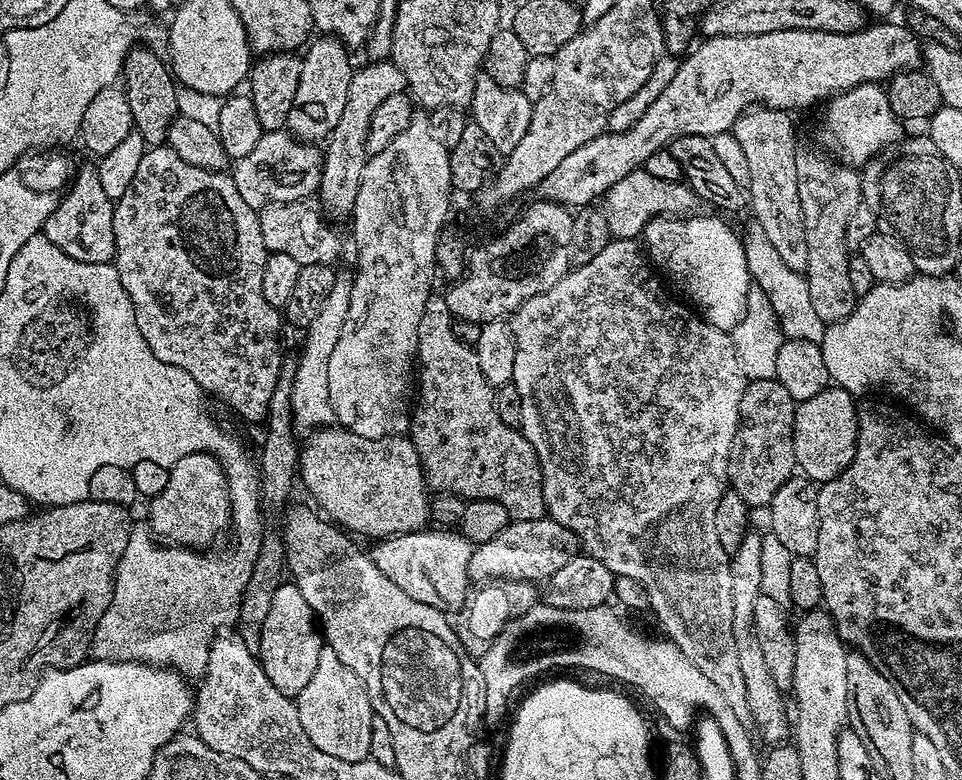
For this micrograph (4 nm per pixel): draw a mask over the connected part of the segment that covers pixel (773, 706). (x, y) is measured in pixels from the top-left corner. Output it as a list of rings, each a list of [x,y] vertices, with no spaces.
[[[749,530],[744,533],[738,550],[730,553],[730,602],[734,602],[734,646],[738,650],[738,670],[742,670],[742,682],[746,682],[746,702],[750,702],[750,714],[755,731],[765,740],[765,745],[783,744],[789,739],[794,724],[790,719],[790,704],[784,701],[785,693],[770,678],[766,657],[758,646],[758,636],[754,634],[754,602],[761,596],[762,586],[762,542],[764,536]]]

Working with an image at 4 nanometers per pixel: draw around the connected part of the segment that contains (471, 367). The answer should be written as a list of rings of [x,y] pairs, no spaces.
[[[444,295],[428,296],[426,307],[422,309],[422,322],[418,322],[418,395],[410,412],[410,439],[418,450],[424,482],[436,494],[449,492],[467,501],[502,502],[512,520],[545,519],[542,470],[534,454],[534,446],[530,446],[519,428],[506,426],[506,422],[498,418],[498,410],[494,410],[494,385],[486,382],[482,375],[475,347],[454,338],[453,323],[454,318],[450,314],[450,306],[446,306]]]

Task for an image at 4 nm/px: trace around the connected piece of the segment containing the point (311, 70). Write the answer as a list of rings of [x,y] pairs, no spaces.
[[[327,34],[315,37],[305,49],[301,60],[302,71],[294,96],[294,106],[290,110],[287,129],[302,142],[320,142],[327,139],[349,97],[350,78],[354,71],[351,53],[335,36]]]

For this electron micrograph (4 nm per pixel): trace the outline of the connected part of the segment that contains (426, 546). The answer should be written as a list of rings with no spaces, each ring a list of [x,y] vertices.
[[[456,530],[428,531],[403,532],[377,539],[373,543],[376,545],[370,548],[370,555],[378,570],[382,570],[394,586],[417,602],[426,602],[426,606],[434,606],[439,612],[448,614],[459,610],[470,595],[468,567],[474,545]]]

